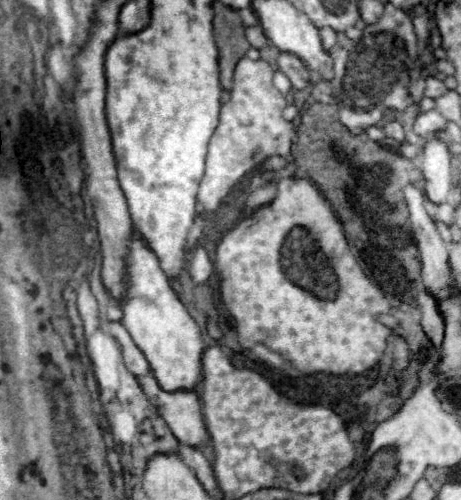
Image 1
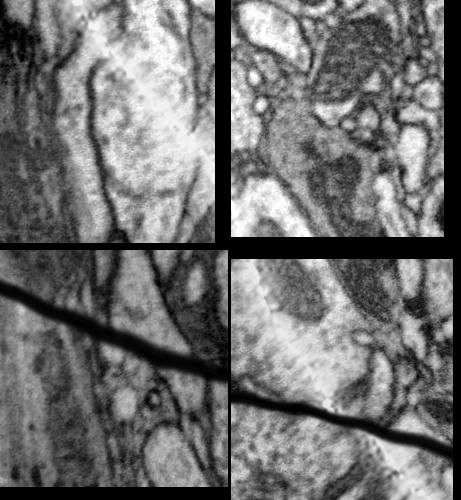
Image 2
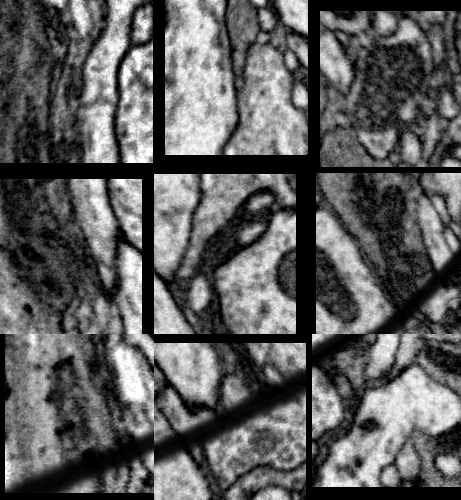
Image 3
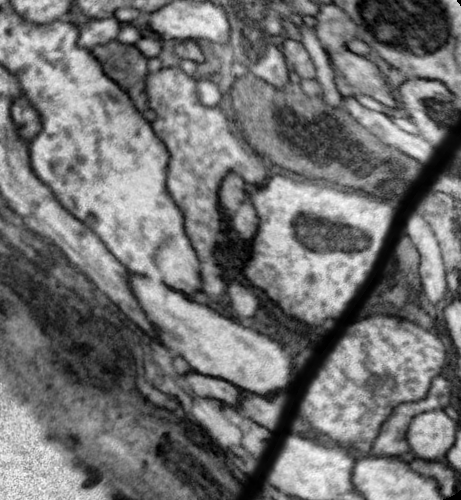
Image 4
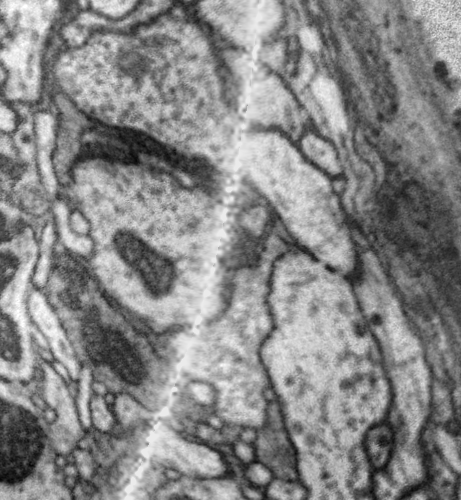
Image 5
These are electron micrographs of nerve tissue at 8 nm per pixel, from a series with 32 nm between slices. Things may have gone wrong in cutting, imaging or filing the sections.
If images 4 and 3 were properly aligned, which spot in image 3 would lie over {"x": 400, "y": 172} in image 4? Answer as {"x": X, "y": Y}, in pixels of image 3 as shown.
{"x": 415, "y": 276}

